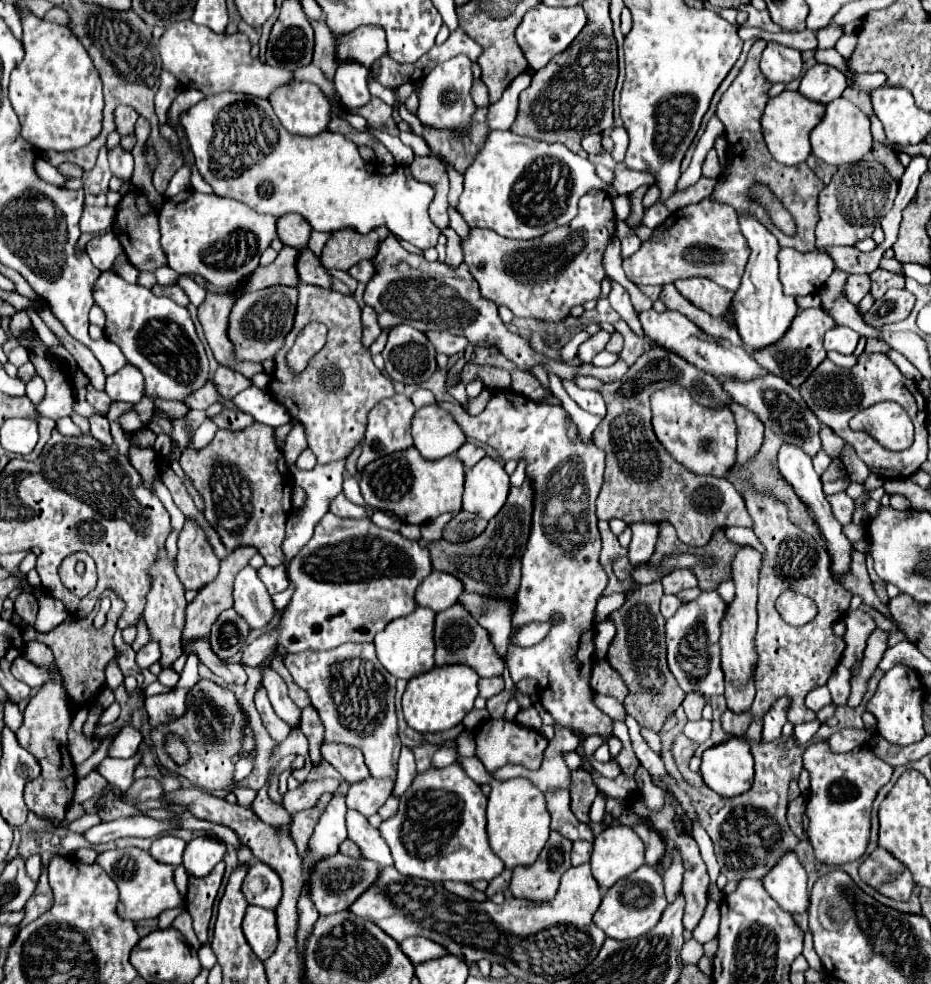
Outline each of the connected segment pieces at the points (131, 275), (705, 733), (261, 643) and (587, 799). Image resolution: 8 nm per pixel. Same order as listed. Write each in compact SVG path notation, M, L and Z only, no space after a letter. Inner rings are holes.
M121 254L121 256L115 260L115 268L117 268L117 272L119 272L119 276L121 276L123 280L127 280L127 282L131 282L131 284L137 282L139 270L127 260L125 254Z
M709 720L687 722L685 728L683 728L683 734L685 734L689 740L701 744L701 742L705 742L705 740L709 738L709 734L711 734L711 722L709 722Z
M327 512L315 526L313 538L297 552L295 560L291 560L291 564L287 566L287 576L289 582L295 584L295 590L283 610L279 624L271 632L259 636L255 642L243 648L241 664L265 668L269 664L269 656L277 646L283 646L287 652L323 652L345 642L373 642L375 634L381 632L391 620L407 616L417 608L415 592L419 588L419 582L423 582L423 578L427 578L427 572L431 570L429 548L419 544L417 540L409 540L399 532L379 528L369 518L353 520L339 518Z
M583 768L571 770L571 812L581 822L589 822L591 808L591 774Z

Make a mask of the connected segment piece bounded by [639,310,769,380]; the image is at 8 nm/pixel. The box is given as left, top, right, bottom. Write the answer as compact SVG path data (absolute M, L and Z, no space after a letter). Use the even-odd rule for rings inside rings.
M645 310L639 314L639 322L643 326L643 332L649 340L661 344L669 352L681 356L695 368L715 376L715 378L733 378L733 380L755 380L759 376L767 376L769 372L765 368L759 368L759 364L753 360L753 356L743 348L743 346L733 346L729 340L719 340L713 336L707 336L701 332L691 320L687 320L683 314L665 310L665 312L655 312L655 310Z

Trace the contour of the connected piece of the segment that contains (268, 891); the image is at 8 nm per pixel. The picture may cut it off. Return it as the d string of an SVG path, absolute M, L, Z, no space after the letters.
M253 862L243 880L243 894L249 904L275 910L281 900L281 880L263 862Z

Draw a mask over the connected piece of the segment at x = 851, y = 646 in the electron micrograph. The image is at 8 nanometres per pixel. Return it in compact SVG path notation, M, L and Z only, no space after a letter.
M849 610L843 620L847 624L847 632L843 636L847 648L843 652L841 664L851 670L863 658L865 642L869 638L869 634L875 630L875 622L861 610Z

